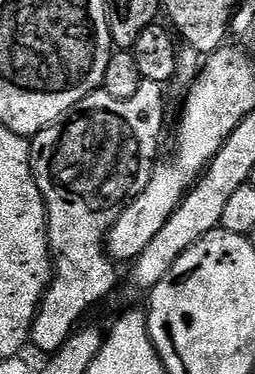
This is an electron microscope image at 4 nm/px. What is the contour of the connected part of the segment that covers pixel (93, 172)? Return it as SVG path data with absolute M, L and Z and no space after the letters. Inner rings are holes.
M162 83L139 84L139 92L131 100L115 100L115 96L98 88L73 107L60 122L53 122L33 135L29 147L29 163L33 179L45 201L45 227L49 237L49 257L53 260L53 276L29 328L29 342L45 356L61 350L73 335L81 317L96 302L101 302L117 286L118 263L109 256L107 243L111 228L119 216L147 188L158 165L157 145L165 126L165 94Z

